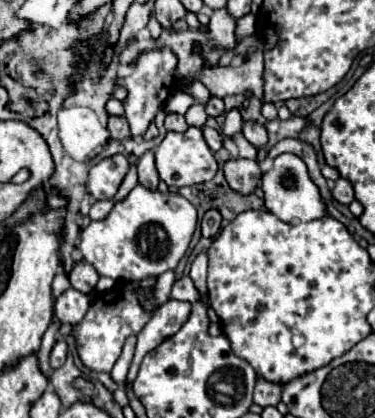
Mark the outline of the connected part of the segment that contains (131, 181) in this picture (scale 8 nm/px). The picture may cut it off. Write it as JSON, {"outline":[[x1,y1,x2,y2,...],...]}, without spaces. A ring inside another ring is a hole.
{"outline":[[129,159,129,161,131,161,131,165,129,165,129,173,125,175,125,179,123,179,121,187,119,187,119,193,115,195,115,201,125,199,125,195,137,185,137,167,135,167,135,159]]}

